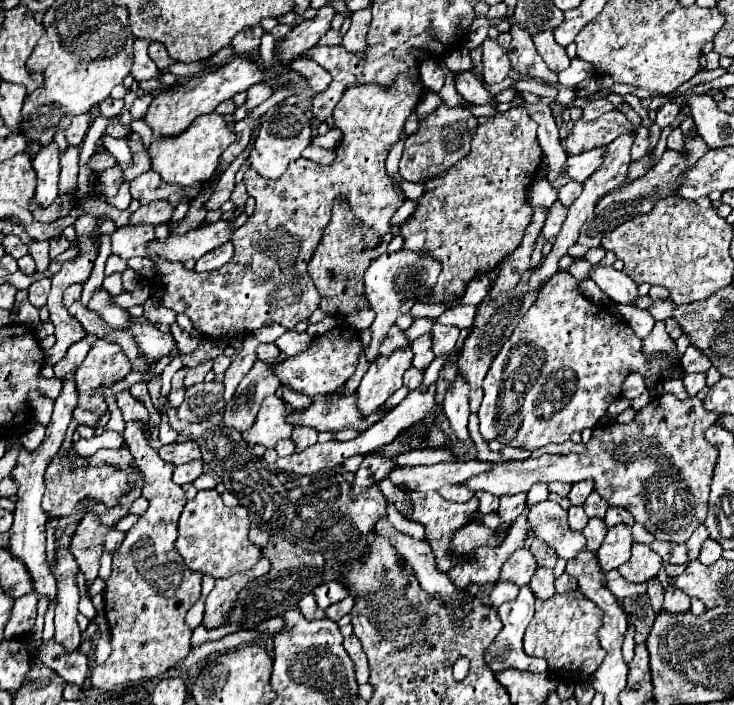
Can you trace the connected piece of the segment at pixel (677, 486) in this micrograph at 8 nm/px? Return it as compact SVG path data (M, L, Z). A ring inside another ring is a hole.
M665 393L655 397L647 407L637 411L637 417L629 425L621 425L617 421L601 425L593 429L593 439L585 445L581 455L543 455L537 459L525 461L509 461L509 463L495 463L489 473L481 473L469 483L469 489L475 491L489 491L497 497L529 491L533 483L577 483L591 479L595 483L595 491L613 507L633 507L633 517L637 523L647 525L653 529L651 533L655 539L669 541L669 543L685 543L693 531L703 525L707 515L707 501L709 501L709 485L713 479L715 463L717 463L717 449L703 437L705 429L717 421L717 413L707 411L699 397L691 397L687 401L679 401L673 393Z

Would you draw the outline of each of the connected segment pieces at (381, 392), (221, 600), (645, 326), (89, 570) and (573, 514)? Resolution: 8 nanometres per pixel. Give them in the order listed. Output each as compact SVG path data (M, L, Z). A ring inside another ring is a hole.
M411 345L393 351L389 357L375 359L357 391L359 409L369 415L377 407L381 407L403 385L403 373L411 367L411 363L413 363Z
M261 557L255 567L249 571L235 573L227 579L217 579L215 587L205 599L205 615L203 615L203 627L205 629L217 629L229 621L229 611L235 607L235 601L239 597L239 591L255 577L261 577L269 571L269 561ZM223 581L223 583L221 583Z
M615 305L617 307L617 313L619 317L623 317L631 327L633 327L633 333L635 335L649 335L653 325L655 325L655 319L651 313L643 311L643 309L637 309L637 307L629 307L629 305Z
M93 511L85 513L85 519L77 525L73 535L71 551L79 563L81 573L85 575L86 590L89 591L91 583L99 577L99 559L105 551L105 535L111 527L105 527Z
M581 505L569 509L569 527L571 527L573 531L583 531L585 525L587 525L587 521L589 521L589 517L585 515L585 511L583 511Z

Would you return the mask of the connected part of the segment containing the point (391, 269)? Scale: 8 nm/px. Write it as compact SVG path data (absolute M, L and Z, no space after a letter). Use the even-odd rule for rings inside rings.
M399 249L395 253L383 253L369 265L369 269L365 271L365 293L371 309L375 309L377 313L371 325L371 331L373 331L371 347L365 351L369 361L373 361L379 355L379 343L387 335L395 319L403 313L409 313L409 309L417 301L421 301L429 289L435 287L439 273L441 273L441 263L437 259L431 259L431 255L423 255L417 251L407 251L407 249Z

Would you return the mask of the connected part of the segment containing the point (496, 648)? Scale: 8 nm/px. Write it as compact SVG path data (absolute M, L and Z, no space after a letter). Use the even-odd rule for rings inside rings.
M527 585L521 587L519 597L515 601L503 603L497 611L499 611L499 617L501 617L501 621L503 621L505 627L495 637L495 641L491 643L491 647L487 647L487 651L485 651L485 665L493 673L501 673L505 669L519 669L519 671L531 671L531 673L547 671L547 663L545 661L533 659L533 657L525 655L525 651L523 651L523 635L525 635L525 629L527 629L529 621L533 619L533 613L535 613L535 597L533 597L533 591Z

